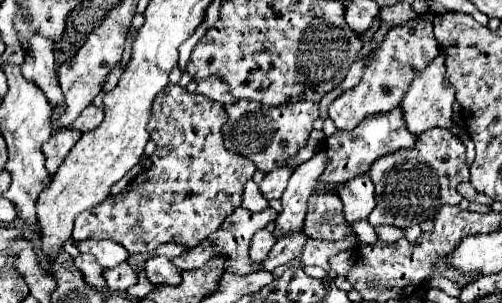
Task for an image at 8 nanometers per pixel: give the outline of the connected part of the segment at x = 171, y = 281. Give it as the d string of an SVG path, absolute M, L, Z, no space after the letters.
M153 256L145 263L145 274L151 284L169 284L169 286L179 286L181 282L181 272L177 266L166 256Z

